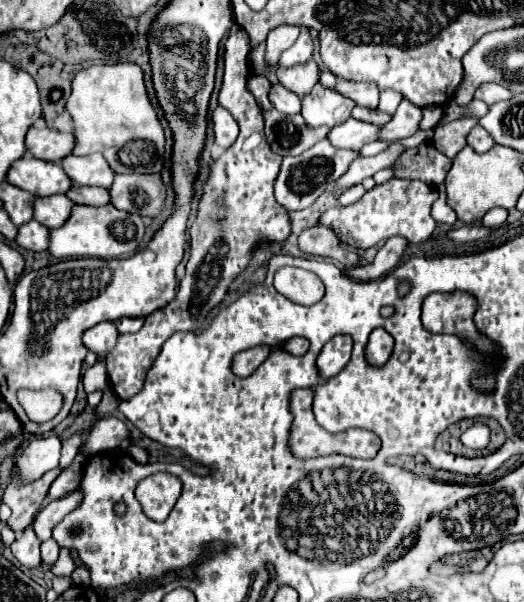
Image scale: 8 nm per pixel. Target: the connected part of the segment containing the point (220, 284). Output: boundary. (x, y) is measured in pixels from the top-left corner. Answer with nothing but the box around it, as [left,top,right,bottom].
[106,25,290,399]

